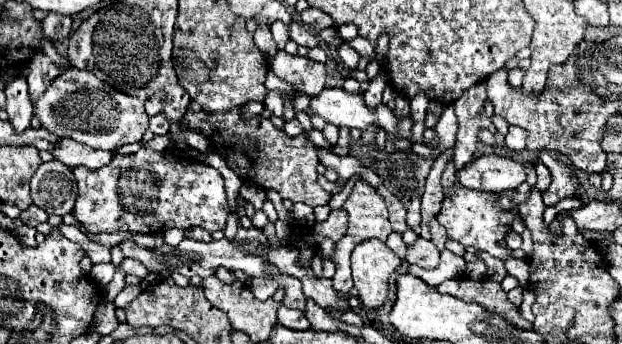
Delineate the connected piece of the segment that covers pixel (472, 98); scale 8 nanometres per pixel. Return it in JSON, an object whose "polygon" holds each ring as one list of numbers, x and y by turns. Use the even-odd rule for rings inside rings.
{"polygon":[[479,82,471,86,471,90,465,90,459,100,455,100,453,108,457,114,457,144,453,146,453,164,457,170,461,170,473,156,477,146,477,130,487,128,493,134,497,132,493,122,483,112,483,102,487,98,487,84]]}

